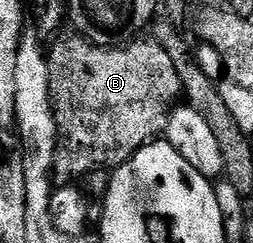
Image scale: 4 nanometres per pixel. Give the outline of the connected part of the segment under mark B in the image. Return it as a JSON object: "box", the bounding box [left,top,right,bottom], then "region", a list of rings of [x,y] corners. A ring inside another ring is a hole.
{"box":[46,31,184,182],"region":[[[64,31],[52,43],[52,49],[50,45],[46,53],[50,71],[50,99],[58,129],[52,171],[61,182],[79,182],[88,172],[96,169],[115,170],[117,165],[126,164],[142,146],[165,132],[168,116],[181,100],[184,88],[178,79],[178,71],[174,71],[170,55],[166,55],[157,41],[133,39],[109,47],[95,45],[78,32]]]}

